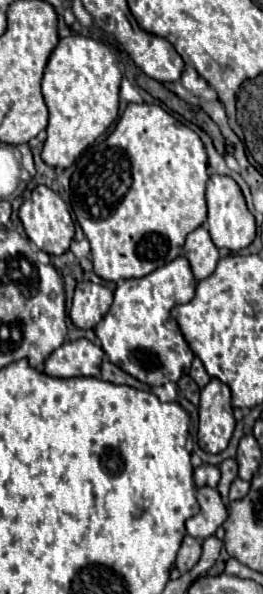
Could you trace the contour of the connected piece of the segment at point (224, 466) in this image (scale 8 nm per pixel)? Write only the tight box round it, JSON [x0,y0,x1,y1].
[217,459,237,499]

